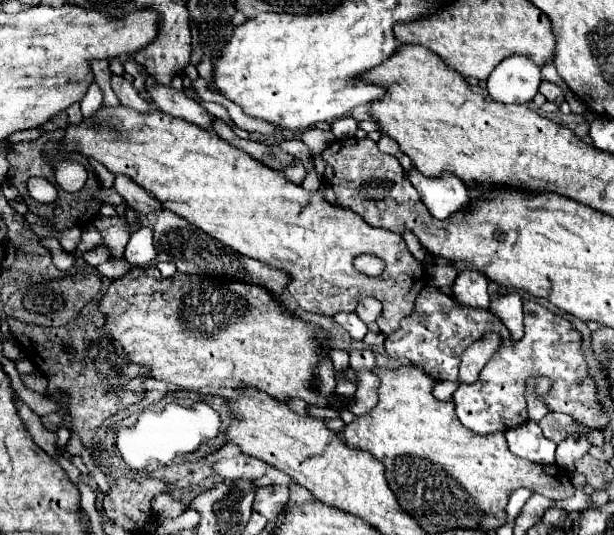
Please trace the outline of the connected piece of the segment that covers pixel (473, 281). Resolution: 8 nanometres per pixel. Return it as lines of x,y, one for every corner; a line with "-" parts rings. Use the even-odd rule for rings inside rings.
470,269
460,271
452,285
452,293
454,299
458,299
458,303
466,303
470,307
482,307
482,309
490,305
490,297
486,289
488,289
486,275

